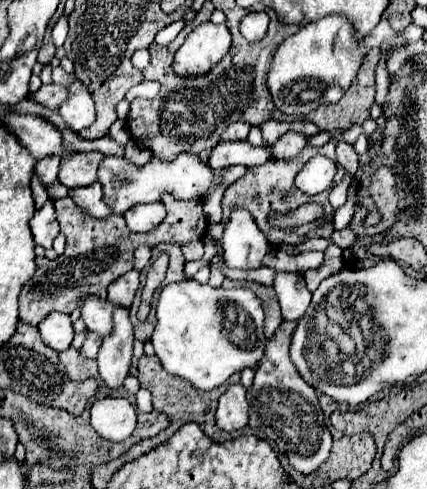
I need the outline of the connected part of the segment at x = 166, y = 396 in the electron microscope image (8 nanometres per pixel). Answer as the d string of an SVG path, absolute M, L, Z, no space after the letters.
M142 356L142 358L138 360L138 382L140 382L140 386L144 386L144 388L148 388L148 390L152 392L154 410L164 412L164 414L168 416L168 420L170 420L170 426L168 426L166 430L162 430L158 436L148 438L148 440L144 440L144 442L138 444L138 446L144 446L144 448L142 448L144 452L148 452L150 448L160 446L162 442L166 442L166 440L168 440L180 426L184 426L186 422L198 422L198 424L204 428L204 432L206 432L212 440L216 440L216 442L224 442L224 440L230 440L230 438L232 438L228 432L220 430L220 428L216 426L216 420L214 420L214 412L216 412L218 398L220 398L220 394L226 390L226 386L218 386L218 388L214 388L214 390L198 390L198 388L194 388L188 380L182 380L182 378L178 378L178 376L168 374L168 372L160 366L160 362L158 362L156 356Z

